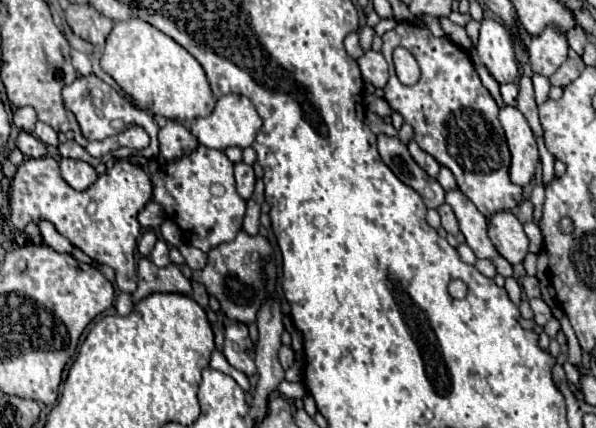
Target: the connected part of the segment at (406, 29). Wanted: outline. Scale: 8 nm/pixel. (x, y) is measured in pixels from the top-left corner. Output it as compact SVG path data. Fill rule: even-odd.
M400 22L394 30L386 32L382 40L382 54L389 63L384 100L394 112L402 114L404 122L414 128L414 140L418 146L436 158L442 166L450 168L458 182L458 190L466 194L486 218L518 206L522 202L522 188L512 184L508 178L510 152L502 124L498 120L500 108L496 106L490 92L482 86L464 48L456 46L448 36L436 38L426 28L414 26L410 22ZM396 46L406 48L416 58L422 70L418 84L404 86L398 80L392 59Z

